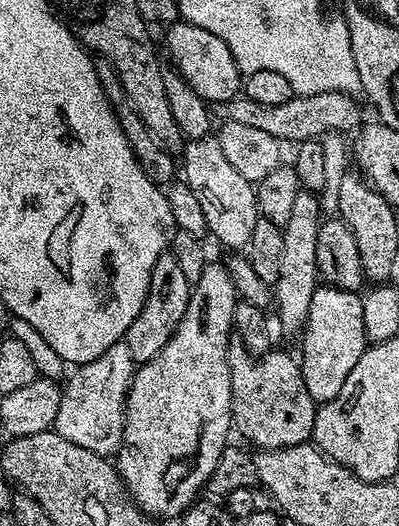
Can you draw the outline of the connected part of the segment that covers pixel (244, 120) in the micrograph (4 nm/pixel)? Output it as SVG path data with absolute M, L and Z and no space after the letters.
M322 91L310 96L293 95L290 102L284 102L279 106L262 106L260 102L254 102L248 96L240 94L234 99L212 102L210 111L221 123L238 122L266 132L280 142L288 140L290 144L297 144L303 140L321 137L330 130L343 134L355 131L363 121L355 100L356 98L349 93Z

